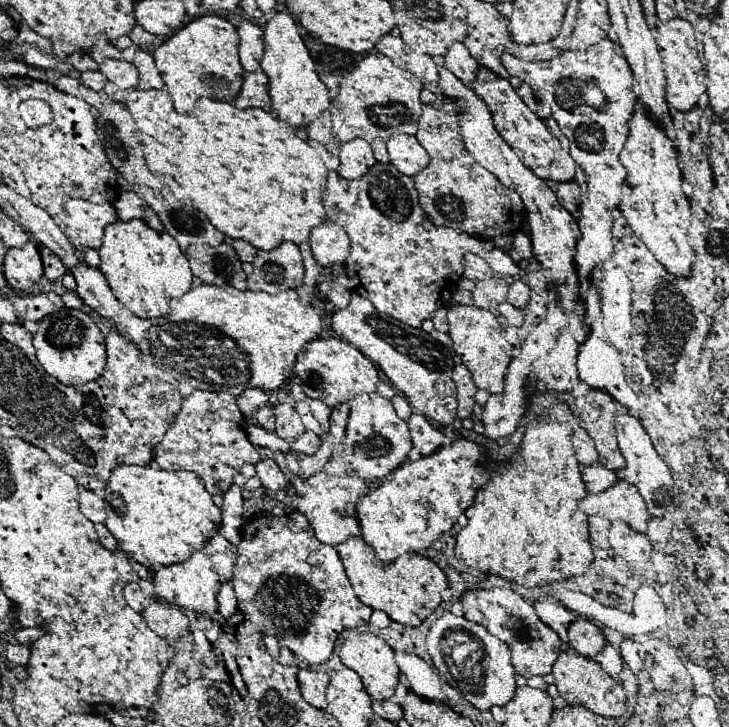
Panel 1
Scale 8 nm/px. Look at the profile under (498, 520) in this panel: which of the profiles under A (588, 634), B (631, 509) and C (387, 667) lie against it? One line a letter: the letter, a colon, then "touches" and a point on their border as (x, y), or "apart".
A: apart
B: touches (580, 509)
C: apart

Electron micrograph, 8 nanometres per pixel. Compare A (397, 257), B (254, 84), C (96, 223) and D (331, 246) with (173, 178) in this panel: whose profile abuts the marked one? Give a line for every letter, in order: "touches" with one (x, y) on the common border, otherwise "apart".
A: touches (322, 196)
B: touches (251, 107)
C: apart
D: touches (315, 227)

